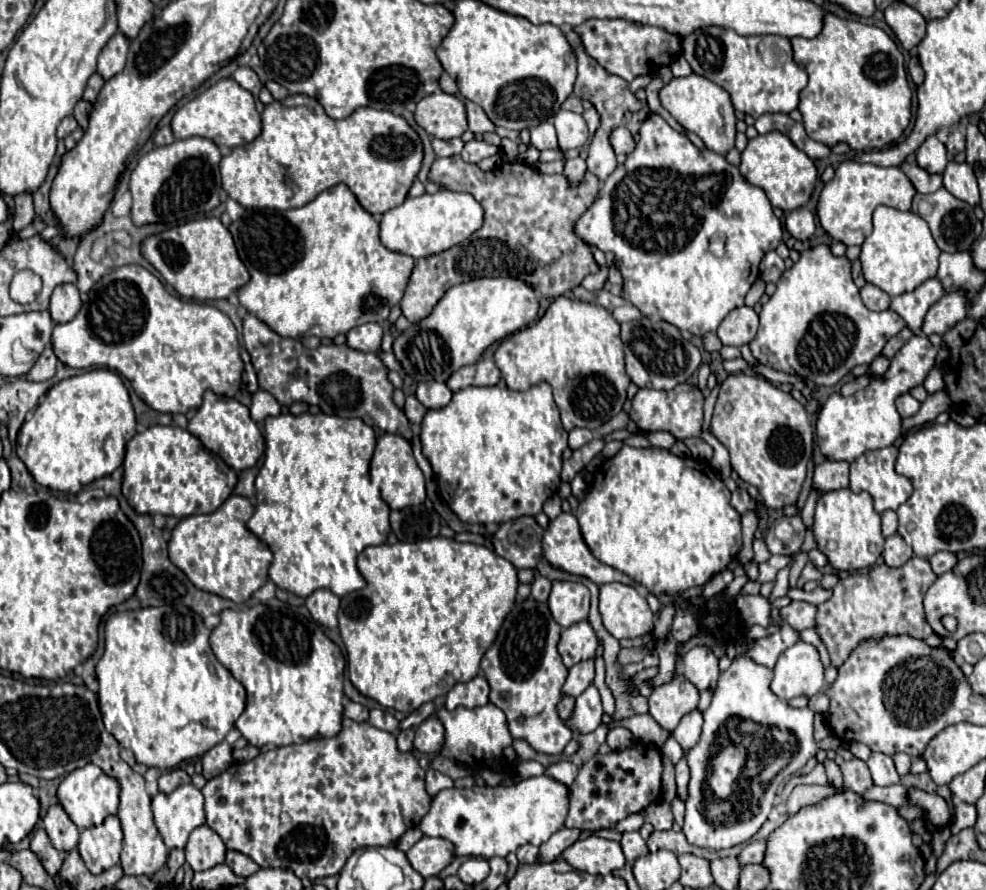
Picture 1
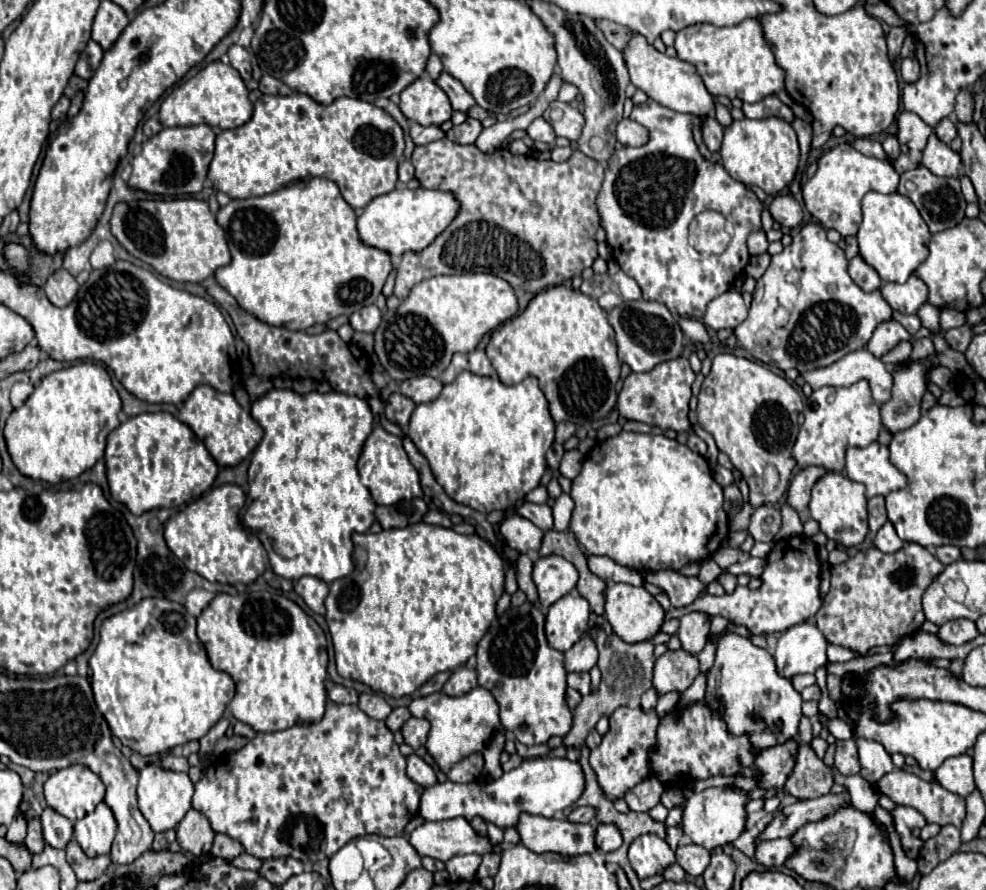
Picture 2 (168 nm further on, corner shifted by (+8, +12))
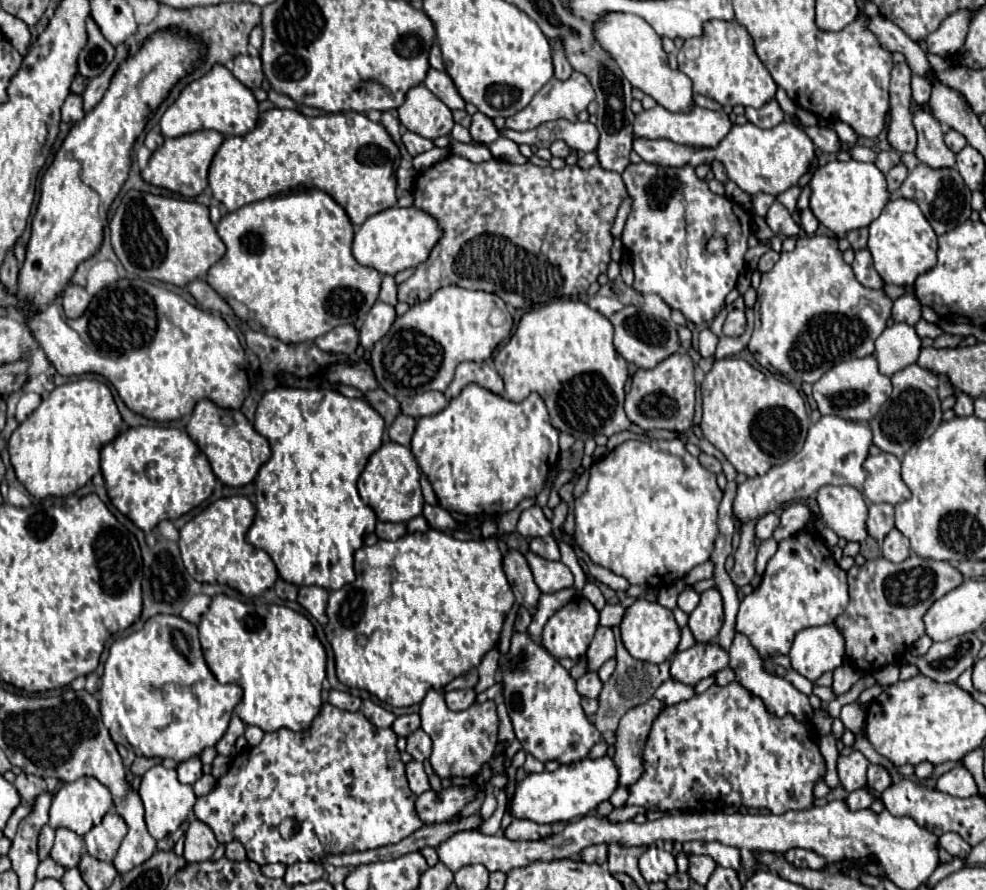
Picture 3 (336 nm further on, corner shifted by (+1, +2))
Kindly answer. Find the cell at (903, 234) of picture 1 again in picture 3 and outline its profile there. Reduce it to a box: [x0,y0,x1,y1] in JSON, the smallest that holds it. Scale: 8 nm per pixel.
[869,199,937,287]

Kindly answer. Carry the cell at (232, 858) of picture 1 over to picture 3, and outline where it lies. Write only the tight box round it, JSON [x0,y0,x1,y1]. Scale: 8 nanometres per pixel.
[225,841,245,861]

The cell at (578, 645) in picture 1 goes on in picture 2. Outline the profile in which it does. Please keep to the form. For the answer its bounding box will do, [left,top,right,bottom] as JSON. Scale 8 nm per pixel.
[546,595,588,653]

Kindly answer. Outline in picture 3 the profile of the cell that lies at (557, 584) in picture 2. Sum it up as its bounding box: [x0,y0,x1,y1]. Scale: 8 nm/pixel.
[527,553,573,593]

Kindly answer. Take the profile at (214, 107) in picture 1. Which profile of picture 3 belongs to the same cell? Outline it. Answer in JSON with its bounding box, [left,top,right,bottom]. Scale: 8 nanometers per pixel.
[161,65,257,137]

